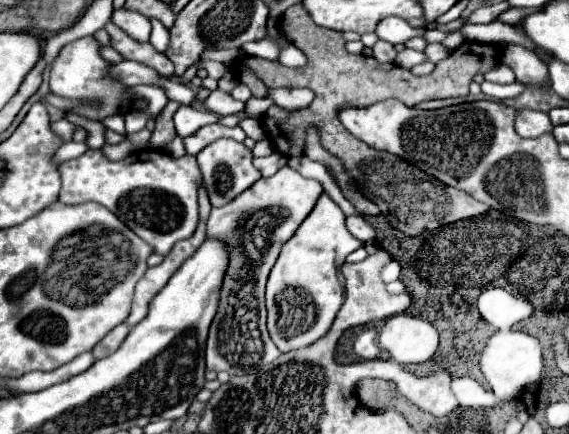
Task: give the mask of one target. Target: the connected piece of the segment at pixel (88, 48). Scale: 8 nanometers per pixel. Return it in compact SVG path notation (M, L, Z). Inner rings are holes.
M85 37L85 39L79 39L75 43L69 43L67 47L61 49L61 53L57 55L57 59L51 65L51 79L49 79L51 93L61 95L61 97L69 97L69 99L87 99L93 103L99 101L99 105L73 109L73 113L85 115L89 119L101 121L101 119L115 115L115 113L127 113L131 109L133 99L125 93L123 83L109 79L107 67L109 67L109 63L101 59L99 43L93 37Z

